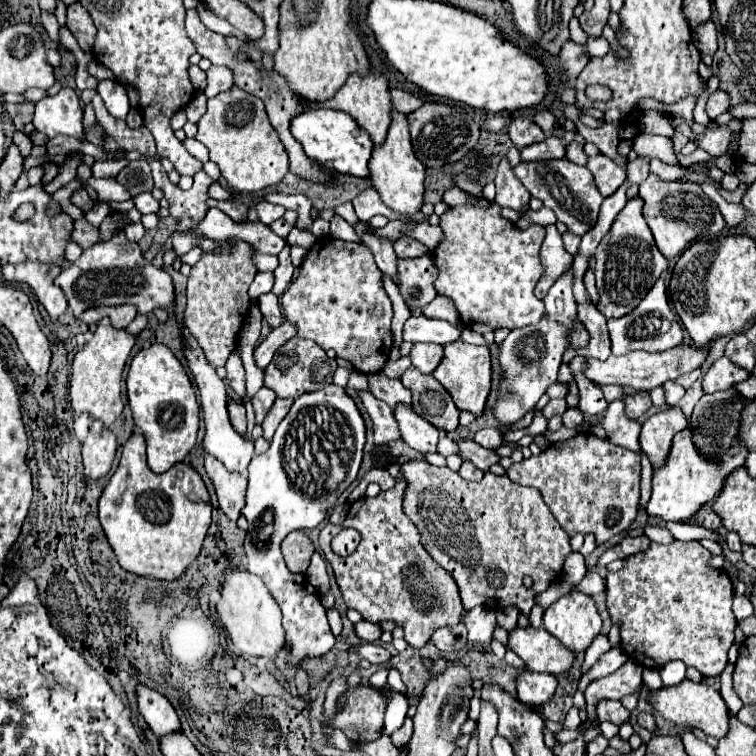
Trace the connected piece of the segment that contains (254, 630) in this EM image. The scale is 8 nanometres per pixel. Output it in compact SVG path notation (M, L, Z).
M226 570L224 572L226 582L222 588L222 600L216 604L218 616L228 630L232 644L248 656L256 658L270 658L276 660L280 650L286 646L286 634L282 628L282 612L274 598L270 596L268 588L258 580L258 576L246 572L246 570Z

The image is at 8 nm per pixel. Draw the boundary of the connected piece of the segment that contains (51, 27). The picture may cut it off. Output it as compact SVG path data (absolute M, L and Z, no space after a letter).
M42 12L42 24L44 24L46 32L50 34L50 38L54 42L58 42L58 20L56 20L56 16L52 12Z

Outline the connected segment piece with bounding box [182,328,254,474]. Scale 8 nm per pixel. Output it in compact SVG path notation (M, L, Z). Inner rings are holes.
M186 328L182 330L184 334L184 354L188 358L188 366L190 366L190 372L196 380L196 386L200 390L200 404L202 404L202 414L204 414L204 422L206 422L206 436L204 436L204 450L212 456L216 456L224 466L226 470L230 472L238 472L238 474L246 474L248 472L248 464L254 456L254 444L244 440L230 424L228 420L228 412L226 412L226 400L228 400L228 394L226 394L226 386L224 382L218 378L216 370L206 362L202 350L198 350L198 344L196 340L186 332Z

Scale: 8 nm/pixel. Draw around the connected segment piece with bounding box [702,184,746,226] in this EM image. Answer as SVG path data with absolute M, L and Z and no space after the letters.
M702 184L702 190L706 192L706 196L710 196L718 204L718 208L720 208L720 212L722 212L722 216L724 216L724 220L726 220L728 226L736 226L736 224L744 222L746 210L744 210L742 204L730 204L730 202L726 202L712 184Z

